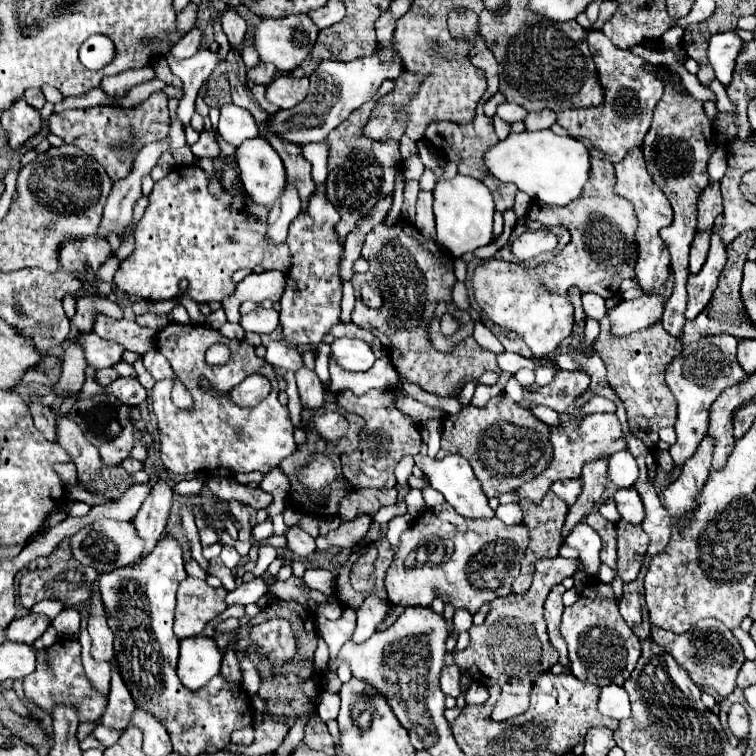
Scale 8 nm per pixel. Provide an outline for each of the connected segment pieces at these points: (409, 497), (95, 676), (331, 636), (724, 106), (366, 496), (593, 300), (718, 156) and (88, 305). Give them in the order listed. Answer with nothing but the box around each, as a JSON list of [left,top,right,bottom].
[[406,490,426,518],[80,628,110,696],[316,606,356,660],[708,78,736,113],[338,488,398,520],[582,294,606,320],[708,148,726,182],[72,296,122,332]]

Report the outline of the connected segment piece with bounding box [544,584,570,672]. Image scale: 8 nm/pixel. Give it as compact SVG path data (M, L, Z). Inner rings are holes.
M556 584L548 598L546 598L546 606L544 606L544 618L548 622L548 634L550 634L550 642L552 646L560 652L560 662L564 664L564 672L570 672L568 668L568 652L566 652L566 644L560 636L560 618L562 618L562 610L564 610L564 604L562 604L562 594L564 594L564 586L562 584Z

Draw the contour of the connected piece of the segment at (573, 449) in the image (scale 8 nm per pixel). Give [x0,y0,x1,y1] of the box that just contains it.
[518,414,626,502]

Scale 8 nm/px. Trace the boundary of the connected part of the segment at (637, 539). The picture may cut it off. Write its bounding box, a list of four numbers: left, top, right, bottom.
[616,522,648,582]

